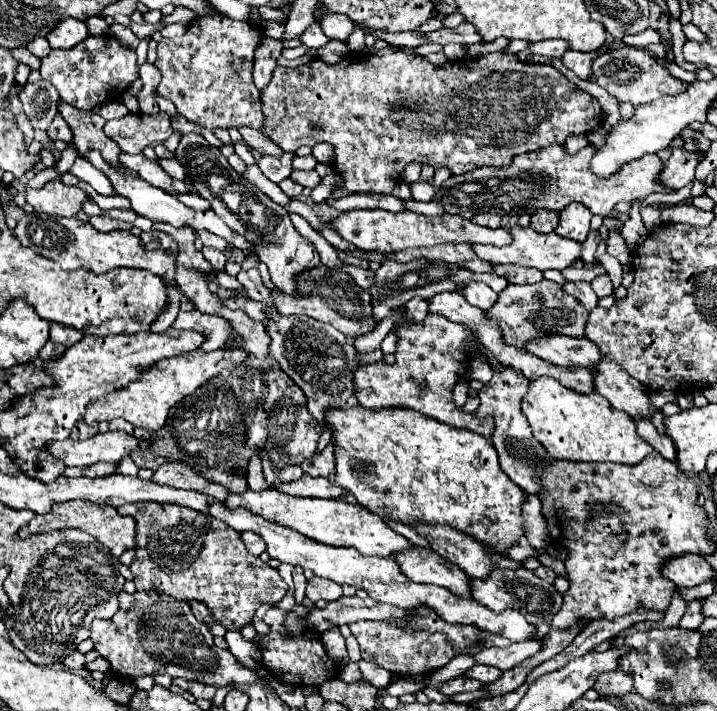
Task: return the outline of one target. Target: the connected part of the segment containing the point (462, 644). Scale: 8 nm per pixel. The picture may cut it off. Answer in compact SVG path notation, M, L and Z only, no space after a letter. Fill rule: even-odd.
M422 606L414 610L406 620L390 620L390 622L354 622L350 624L354 638L358 640L362 658L374 662L388 672L398 676L418 676L422 674L422 660L426 670L434 672L450 662L458 654L466 654L472 644L476 646L508 646L510 642L502 636L492 636L490 632L476 630L474 626L466 624L448 624L438 618L436 612ZM424 654L424 656L422 656Z

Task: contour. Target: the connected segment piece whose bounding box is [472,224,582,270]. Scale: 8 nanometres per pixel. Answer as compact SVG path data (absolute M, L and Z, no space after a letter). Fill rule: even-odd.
M510 226L508 228L510 236L512 236L512 244L510 246L482 246L482 244L474 244L472 250L476 252L478 258L490 262L490 264L520 264L520 266L532 266L536 270L546 270L546 268L554 268L554 270L562 270L568 268L572 264L578 264L580 260L580 252L582 252L582 244L562 238L556 232L548 232L548 234L538 234L534 232L530 226L522 228L522 226Z

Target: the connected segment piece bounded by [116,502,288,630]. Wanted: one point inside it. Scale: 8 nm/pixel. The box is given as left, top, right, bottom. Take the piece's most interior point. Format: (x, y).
(191, 557)

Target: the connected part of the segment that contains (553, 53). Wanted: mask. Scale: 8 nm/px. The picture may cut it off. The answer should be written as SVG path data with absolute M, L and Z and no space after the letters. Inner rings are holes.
M542 40L532 44L528 50L532 54L544 54L550 58L562 58L562 54L570 48L570 44L566 40Z

